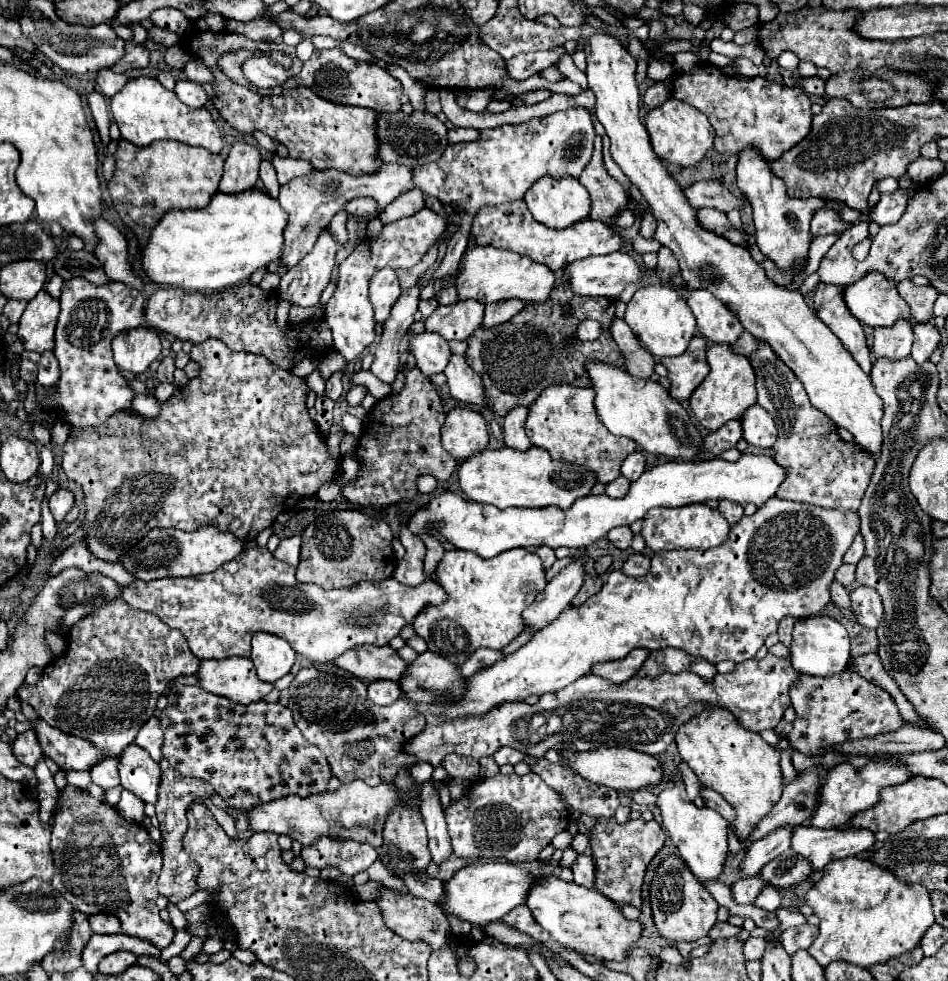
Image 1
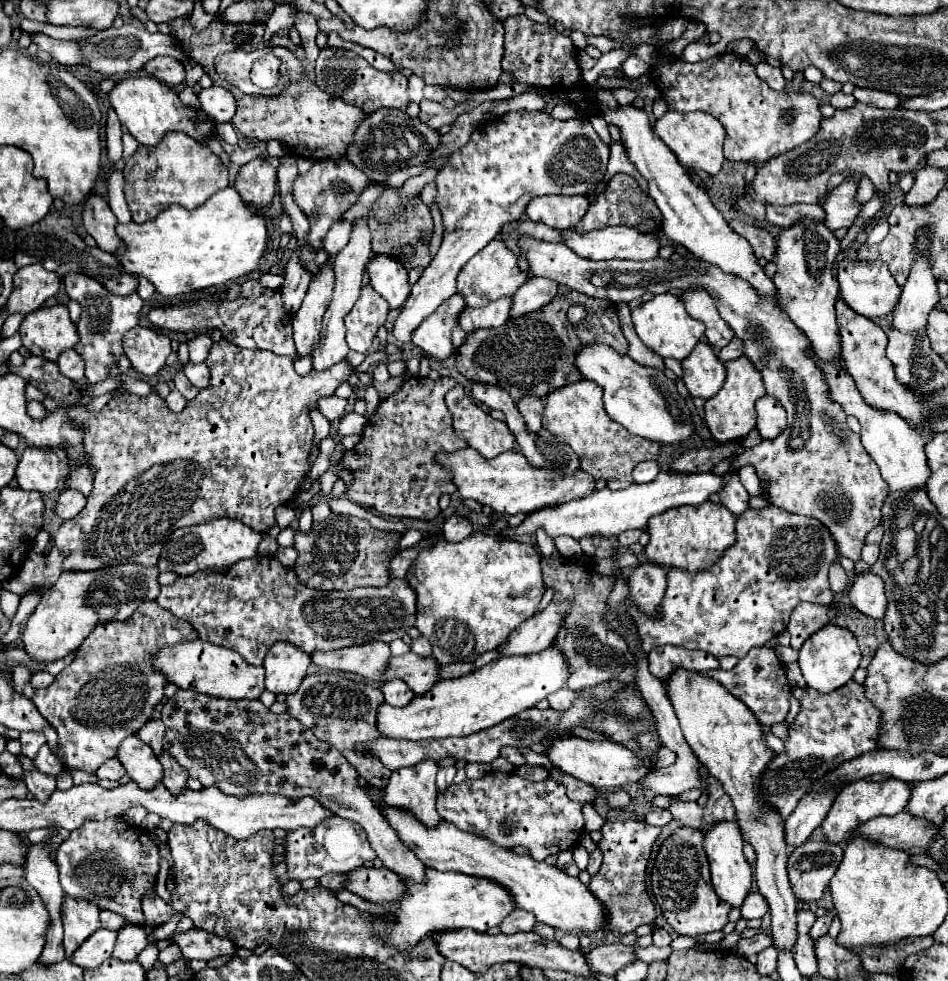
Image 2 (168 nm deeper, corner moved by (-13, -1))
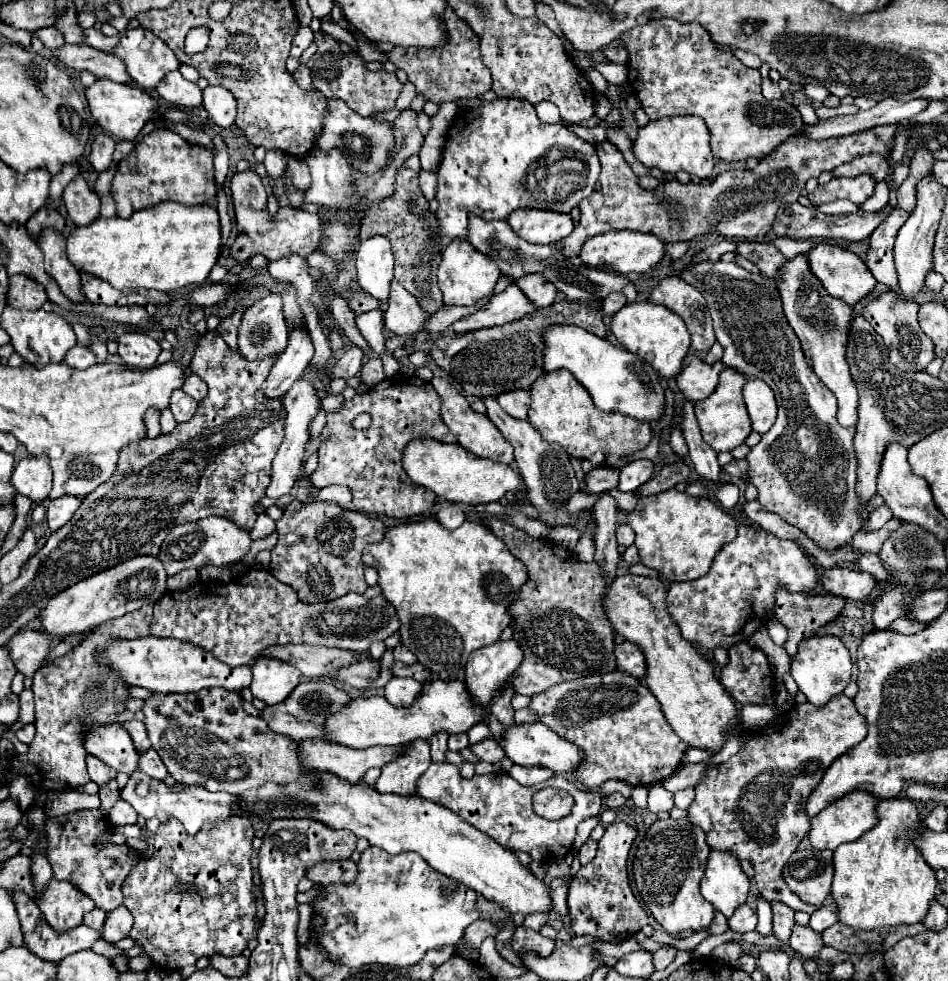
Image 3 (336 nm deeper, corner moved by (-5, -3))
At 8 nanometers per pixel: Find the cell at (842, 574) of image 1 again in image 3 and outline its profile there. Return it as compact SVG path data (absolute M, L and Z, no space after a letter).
M891 519L891 521L885 523L885 527L881 527L881 531L873 531L873 533L859 531L859 535L855 535L855 539L851 541L851 545L853 545L855 549L865 551L865 553L879 553L883 541L889 537L889 533L891 533L895 527L897 527L897 521Z

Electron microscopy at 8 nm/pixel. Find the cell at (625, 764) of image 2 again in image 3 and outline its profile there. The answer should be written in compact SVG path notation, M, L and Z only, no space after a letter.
M523 723L523 725L515 725L507 729L501 747L513 763L523 767L547 767L555 775L575 775L579 769L579 763L585 761L583 751L575 747L575 743L555 735L555 731L551 731L543 723Z

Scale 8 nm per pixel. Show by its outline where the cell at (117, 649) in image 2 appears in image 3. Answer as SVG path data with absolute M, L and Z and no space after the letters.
M145 605L133 613L119 619L107 621L93 629L89 637L83 637L67 655L59 657L55 663L39 669L33 677L35 695L35 727L37 735L29 745L27 755L15 755L9 759L15 775L29 775L37 789L67 789L79 787L89 781L87 773L87 749L85 737L91 723L117 723L119 715L129 703L129 685L119 679L111 667L97 661L99 651L113 643L115 639L139 639L151 635L153 605Z

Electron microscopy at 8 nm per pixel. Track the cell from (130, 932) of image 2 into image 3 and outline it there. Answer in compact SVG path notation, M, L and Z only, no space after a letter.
M117 907L115 911L111 911L107 915L107 921L103 925L103 939L107 943L117 943L121 939L125 939L129 935L133 927L133 919L131 919L131 913L125 909L125 907Z

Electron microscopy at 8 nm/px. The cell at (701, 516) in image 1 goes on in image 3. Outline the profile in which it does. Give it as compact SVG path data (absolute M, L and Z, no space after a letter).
M677 489L639 499L637 507L627 513L625 523L635 531L635 545L639 549L641 563L655 569L669 581L693 581L705 575L717 551L737 535L737 521L715 501L691 497Z

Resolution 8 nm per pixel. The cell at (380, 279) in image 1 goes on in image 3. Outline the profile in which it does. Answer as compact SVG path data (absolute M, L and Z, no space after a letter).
M371 237L359 243L357 249L357 279L359 285L377 301L387 301L393 279L391 243L383 237Z

